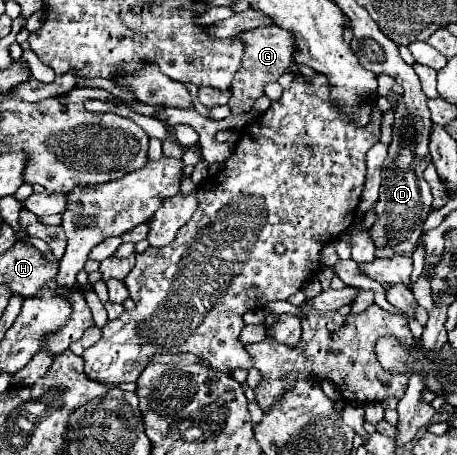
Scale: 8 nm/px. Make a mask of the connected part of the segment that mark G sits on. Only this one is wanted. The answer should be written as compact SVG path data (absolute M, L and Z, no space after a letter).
M275 24L243 32L237 38L243 38L243 44L247 46L247 50L243 56L243 66L239 68L239 74L235 74L235 82L231 84L233 96L229 100L229 106L231 106L233 114L241 114L241 112L251 110L255 100L265 94L265 86L269 82L277 82L281 74L285 74L287 70L291 70L291 66L295 66L293 56L297 50L295 36L289 30L275 26Z

